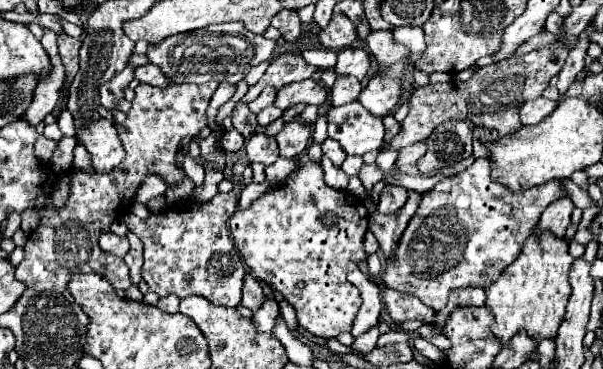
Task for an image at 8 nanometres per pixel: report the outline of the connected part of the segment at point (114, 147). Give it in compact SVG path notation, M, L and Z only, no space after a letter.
M107 119L93 123L89 131L81 131L81 145L91 153L97 173L109 173L125 159L125 149L119 141L119 135L113 123Z

